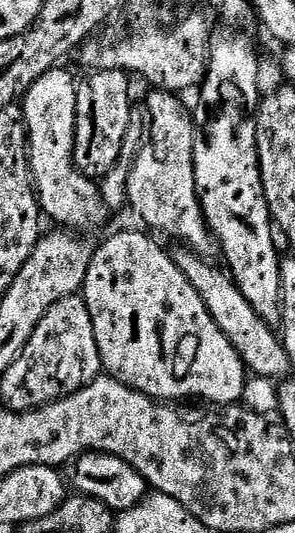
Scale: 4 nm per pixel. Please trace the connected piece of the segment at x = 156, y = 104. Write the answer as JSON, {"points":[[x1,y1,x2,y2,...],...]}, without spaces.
{"points":[[148,92,146,116,149,118,149,144,138,154,128,175,127,200,130,208,139,212,139,217,148,225,148,230,156,234,164,233,167,237,176,237,179,243,186,243,200,254,210,254,210,249,216,248,217,242,207,228,207,220,203,218,203,208,197,195,195,186,195,168,193,155,197,140,197,125,191,122,187,109,182,105,180,98,173,93]]}

